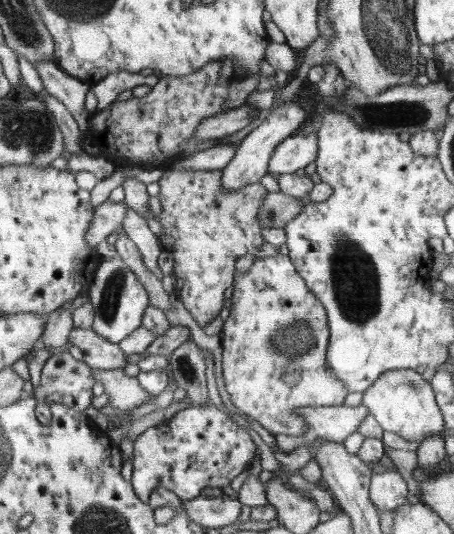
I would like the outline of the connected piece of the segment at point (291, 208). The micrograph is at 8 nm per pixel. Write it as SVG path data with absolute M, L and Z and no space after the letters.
M279 190L269 193L266 203L262 205L259 219L262 227L274 227L276 229L285 228L288 222L302 213L304 206L300 198L293 197Z

